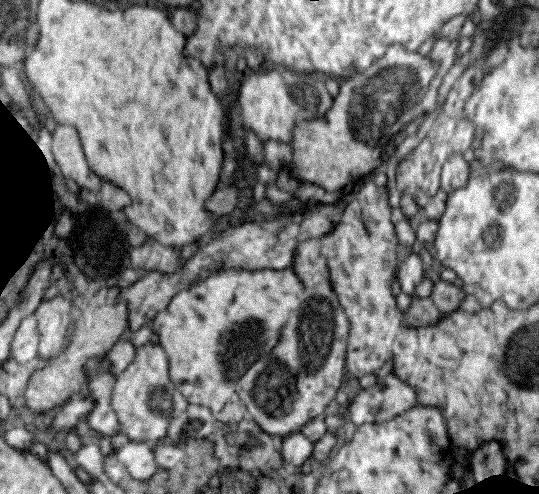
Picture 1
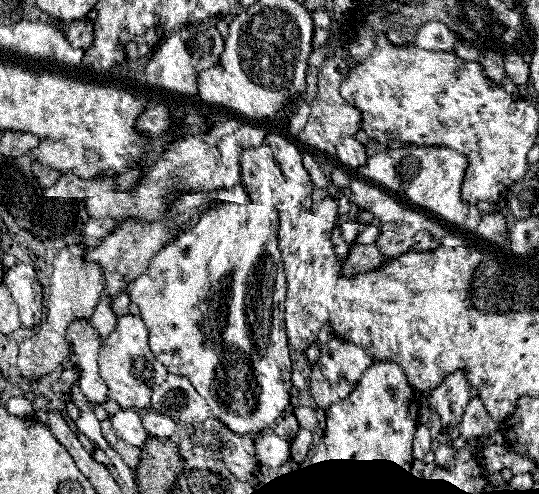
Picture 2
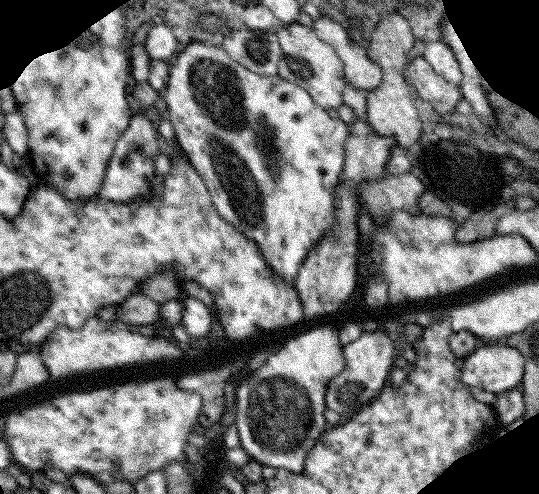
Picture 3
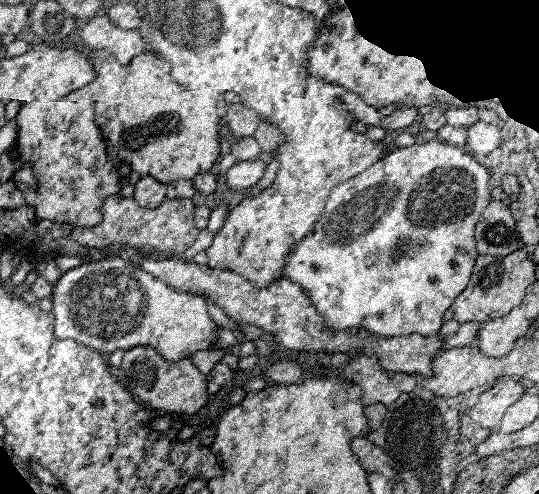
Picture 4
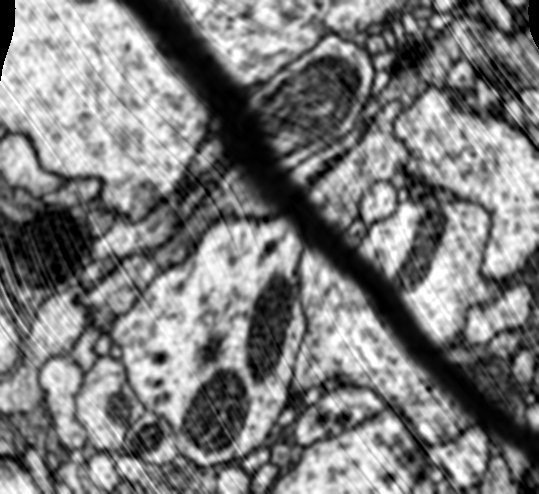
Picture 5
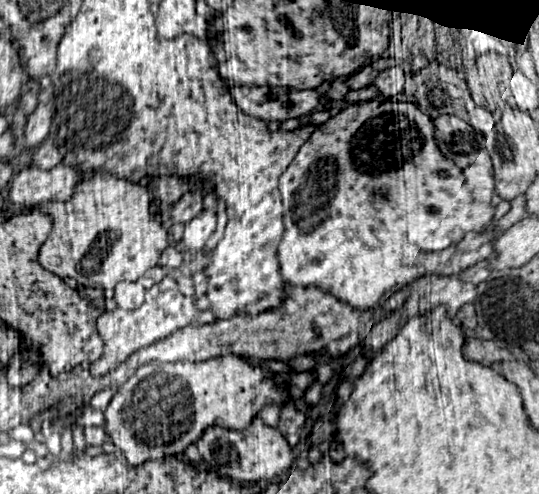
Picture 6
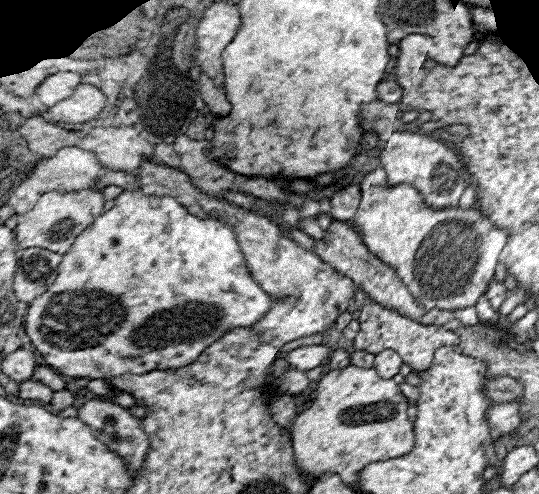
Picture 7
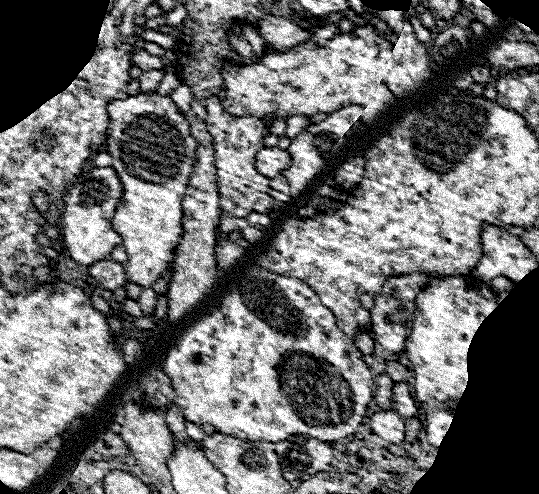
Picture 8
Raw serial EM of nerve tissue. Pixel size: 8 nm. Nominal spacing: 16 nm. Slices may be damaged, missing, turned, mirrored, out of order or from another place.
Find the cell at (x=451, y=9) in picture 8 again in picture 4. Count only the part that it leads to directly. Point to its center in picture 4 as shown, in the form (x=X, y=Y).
(x=4, y=18)

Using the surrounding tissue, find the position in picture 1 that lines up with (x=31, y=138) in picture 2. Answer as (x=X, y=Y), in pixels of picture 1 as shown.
(x=126, y=196)

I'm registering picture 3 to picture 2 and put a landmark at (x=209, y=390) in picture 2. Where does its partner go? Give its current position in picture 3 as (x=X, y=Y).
(x=236, y=73)

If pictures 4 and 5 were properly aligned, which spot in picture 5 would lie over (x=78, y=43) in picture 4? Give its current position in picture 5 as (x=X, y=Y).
(x=522, y=278)

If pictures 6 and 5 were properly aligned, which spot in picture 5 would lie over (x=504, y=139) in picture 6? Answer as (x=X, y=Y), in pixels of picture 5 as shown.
(x=121, y=416)

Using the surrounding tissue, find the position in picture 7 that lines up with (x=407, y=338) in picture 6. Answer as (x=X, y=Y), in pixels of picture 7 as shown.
(x=250, y=164)

